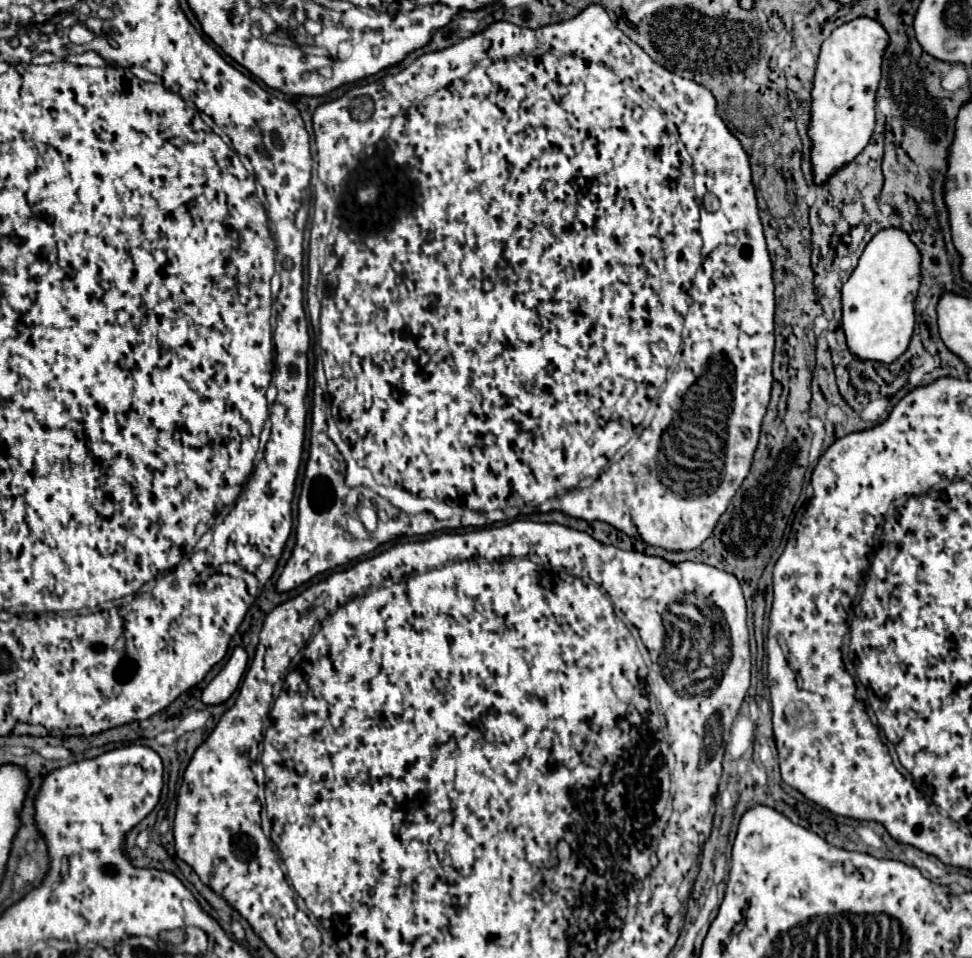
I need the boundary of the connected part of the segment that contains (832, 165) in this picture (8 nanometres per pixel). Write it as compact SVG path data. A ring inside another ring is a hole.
M858 17L840 25L820 47L812 89L812 121L808 129L812 139L812 171L818 185L828 181L844 163L850 163L872 137L874 99L882 77L880 65L886 47L888 33L870 17Z

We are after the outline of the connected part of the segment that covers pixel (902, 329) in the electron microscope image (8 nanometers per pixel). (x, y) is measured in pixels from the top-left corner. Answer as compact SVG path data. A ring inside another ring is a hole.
M896 227L878 231L866 245L858 267L842 287L842 329L850 351L860 359L892 363L898 359L914 331L914 299L920 287L920 251Z

